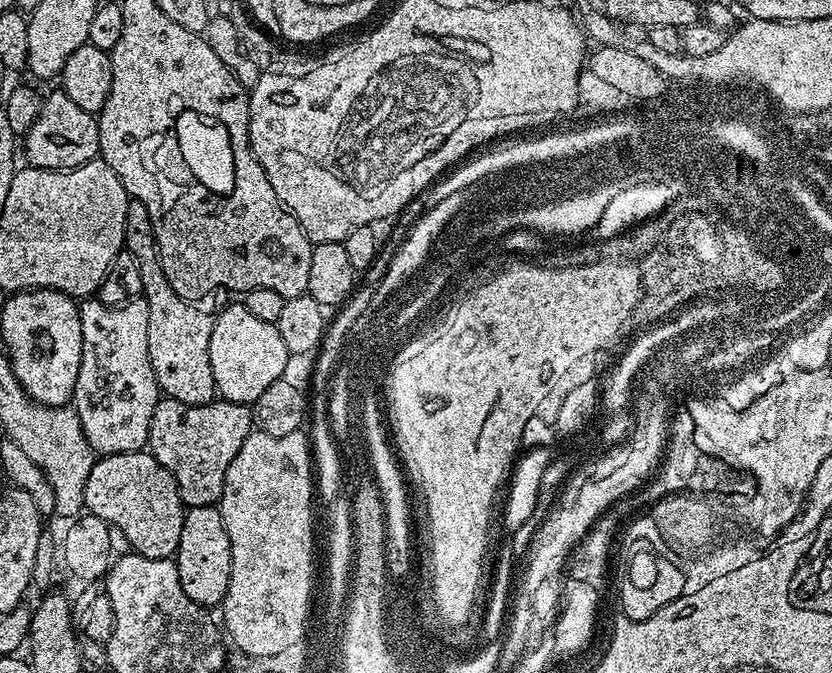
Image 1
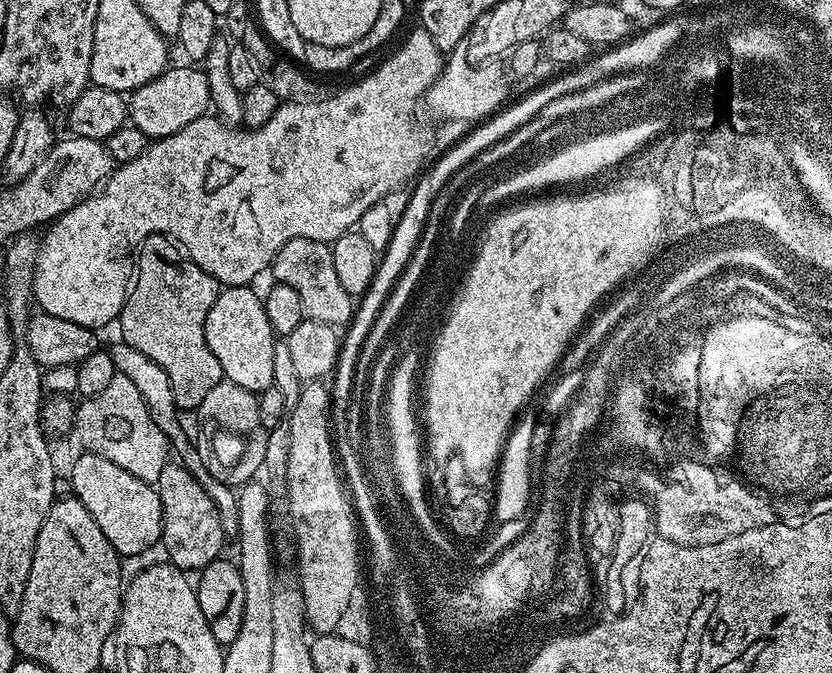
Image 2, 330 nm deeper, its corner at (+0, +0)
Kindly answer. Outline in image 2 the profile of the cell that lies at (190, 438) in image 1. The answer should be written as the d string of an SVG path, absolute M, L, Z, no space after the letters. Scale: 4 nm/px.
M169 462L158 474L154 487L162 502L162 548L168 551L170 563L185 574L196 574L210 562L221 559L226 539L219 511L197 478L179 462Z

